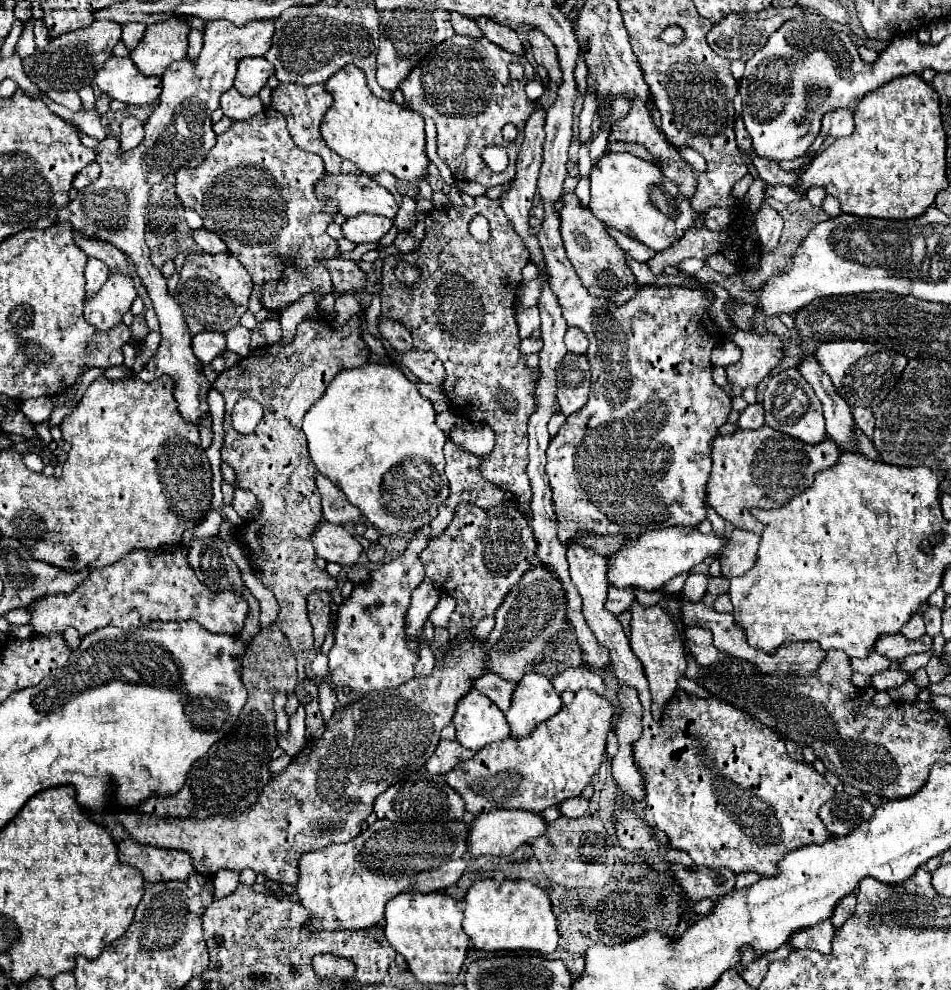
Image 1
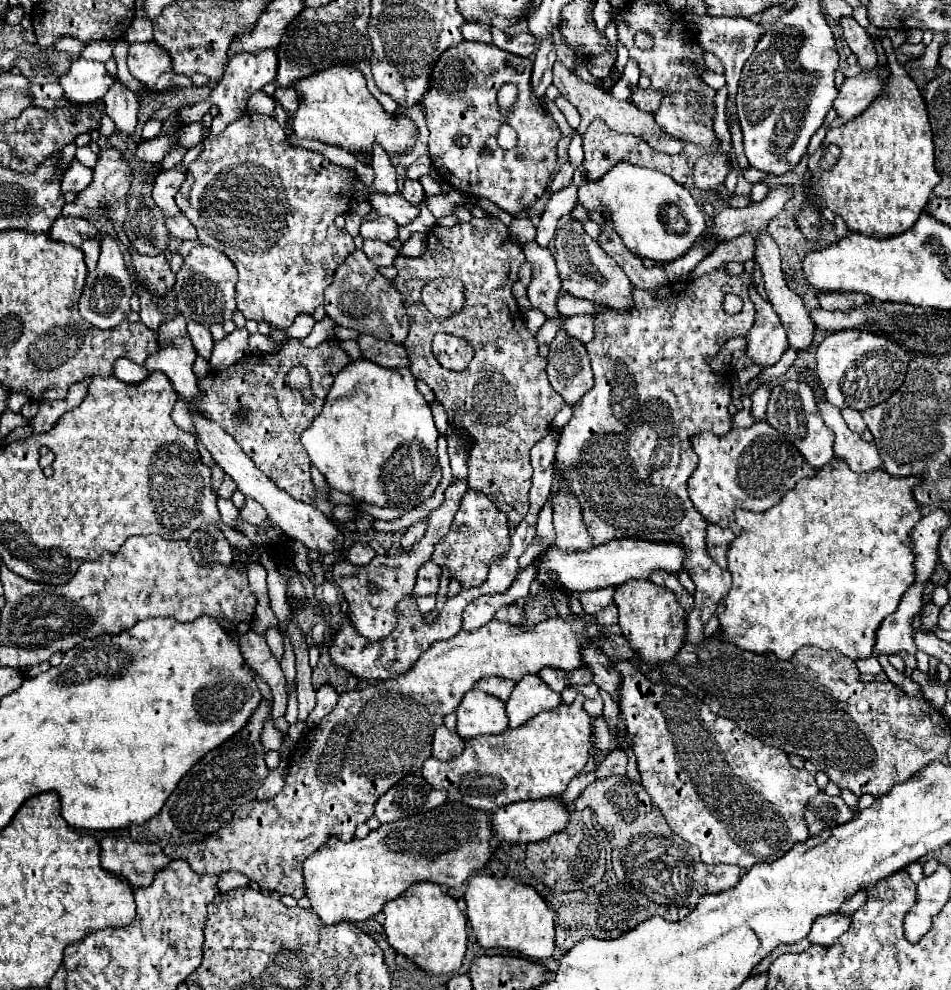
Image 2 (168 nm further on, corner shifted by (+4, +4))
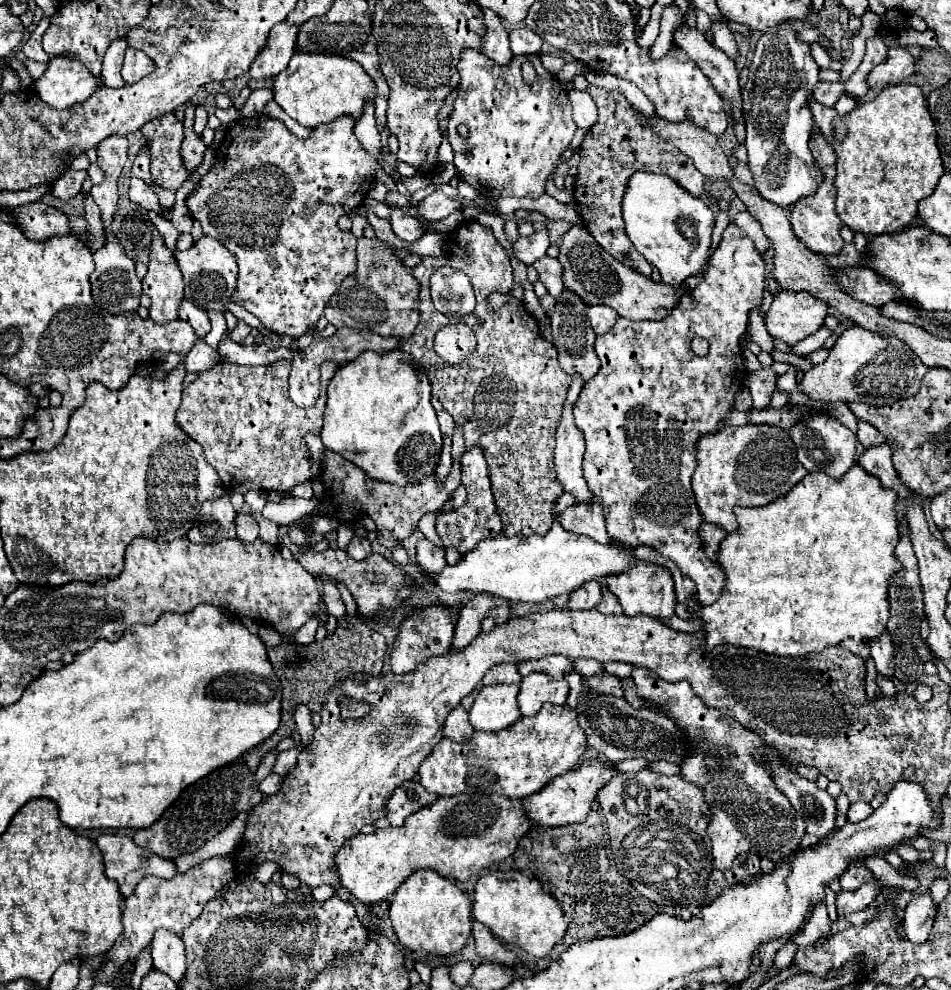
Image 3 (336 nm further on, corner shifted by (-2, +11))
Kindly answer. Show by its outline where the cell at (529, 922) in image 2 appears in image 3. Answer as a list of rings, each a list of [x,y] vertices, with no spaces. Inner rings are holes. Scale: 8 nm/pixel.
[[[518,870],[480,876],[474,888],[474,918],[486,924],[494,936],[516,944],[532,956],[544,958],[566,934],[566,920],[558,902],[544,892],[540,880],[528,878]]]

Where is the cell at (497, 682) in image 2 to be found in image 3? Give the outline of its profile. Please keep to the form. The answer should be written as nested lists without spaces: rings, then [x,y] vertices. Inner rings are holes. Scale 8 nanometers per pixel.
[[[500,664],[500,666],[494,666],[492,670],[486,672],[482,684],[500,684],[500,682],[506,682],[506,684],[512,684],[512,682],[520,682],[520,674],[516,670],[516,664]]]

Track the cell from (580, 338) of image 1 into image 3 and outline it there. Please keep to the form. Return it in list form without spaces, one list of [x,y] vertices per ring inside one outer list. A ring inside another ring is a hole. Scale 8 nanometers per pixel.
[[[588,306],[588,318],[596,334],[606,334],[616,324],[618,314],[610,306]]]

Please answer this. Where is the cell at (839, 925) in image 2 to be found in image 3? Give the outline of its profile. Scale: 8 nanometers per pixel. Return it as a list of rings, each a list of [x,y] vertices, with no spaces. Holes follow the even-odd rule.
[[[872,878],[872,882],[866,882],[864,886],[860,886],[860,890],[854,890],[854,892],[844,892],[842,890],[836,896],[836,910],[838,910],[838,914],[844,916],[844,914],[852,914],[852,912],[864,910],[866,906],[870,906],[878,898],[882,888],[884,886],[876,878]]]

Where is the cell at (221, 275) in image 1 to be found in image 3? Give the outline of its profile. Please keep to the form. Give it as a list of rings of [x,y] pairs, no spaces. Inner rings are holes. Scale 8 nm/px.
[[[202,236],[190,250],[184,252],[174,252],[178,266],[182,270],[184,276],[184,284],[186,284],[186,292],[184,298],[202,306],[204,310],[212,308],[218,312],[224,312],[226,304],[230,302],[230,296],[234,294],[236,288],[236,274],[238,274],[238,266],[234,256],[226,250],[226,246],[220,240],[214,240],[210,236]]]

